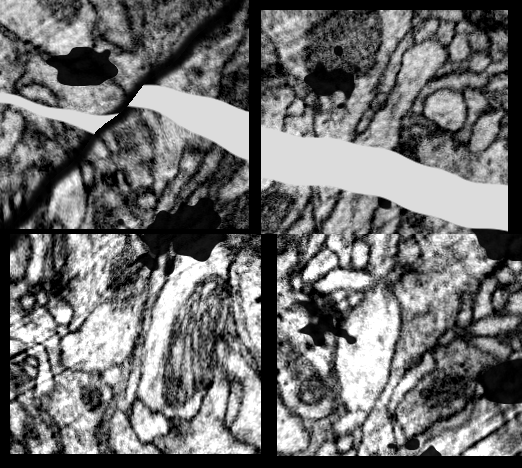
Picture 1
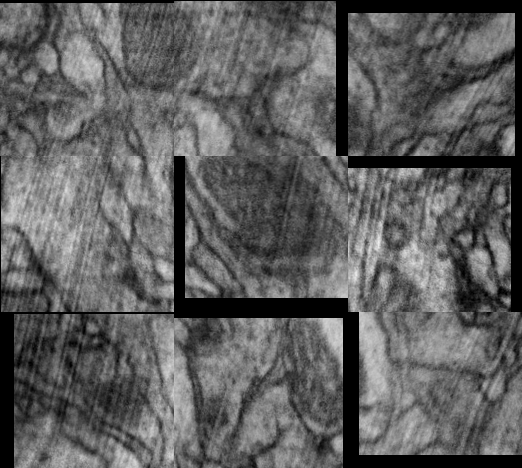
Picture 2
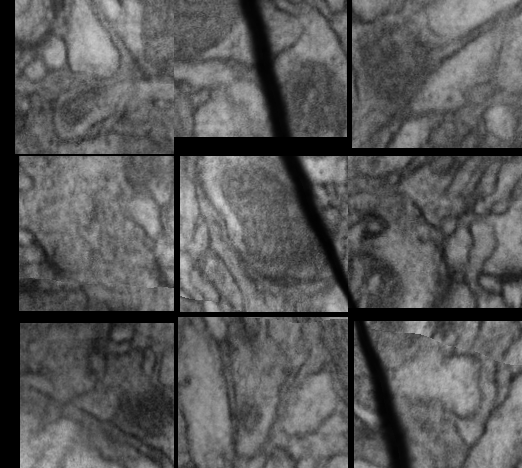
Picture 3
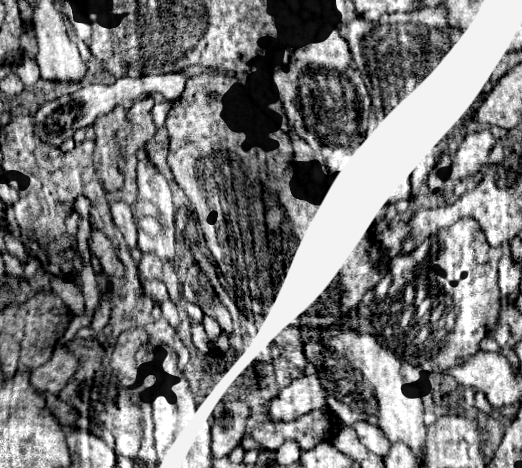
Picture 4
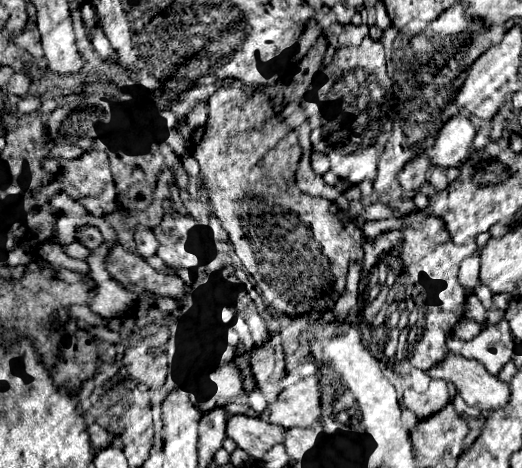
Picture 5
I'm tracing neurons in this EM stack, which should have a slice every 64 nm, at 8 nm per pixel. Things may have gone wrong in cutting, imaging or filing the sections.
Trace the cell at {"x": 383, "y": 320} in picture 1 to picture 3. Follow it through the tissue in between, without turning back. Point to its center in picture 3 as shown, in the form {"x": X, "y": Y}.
{"x": 205, "y": 395}

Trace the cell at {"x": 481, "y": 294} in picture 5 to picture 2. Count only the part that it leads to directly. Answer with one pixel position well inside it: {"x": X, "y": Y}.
{"x": 498, "y": 244}

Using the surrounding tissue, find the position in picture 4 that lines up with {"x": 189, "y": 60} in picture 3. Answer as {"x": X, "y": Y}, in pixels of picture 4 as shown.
{"x": 163, "y": 72}

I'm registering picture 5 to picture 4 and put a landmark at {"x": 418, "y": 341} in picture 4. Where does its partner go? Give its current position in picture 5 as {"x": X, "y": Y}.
{"x": 392, "y": 334}

